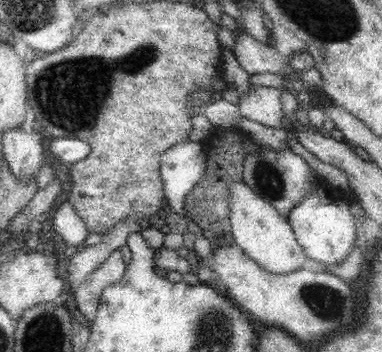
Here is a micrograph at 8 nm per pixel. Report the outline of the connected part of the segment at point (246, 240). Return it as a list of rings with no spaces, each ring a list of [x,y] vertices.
[[[243,182],[230,185],[232,217],[230,220],[231,242],[236,244],[244,256],[256,262],[268,274],[289,274],[302,269],[306,256],[296,241],[289,221],[277,214],[267,201],[255,195]]]

